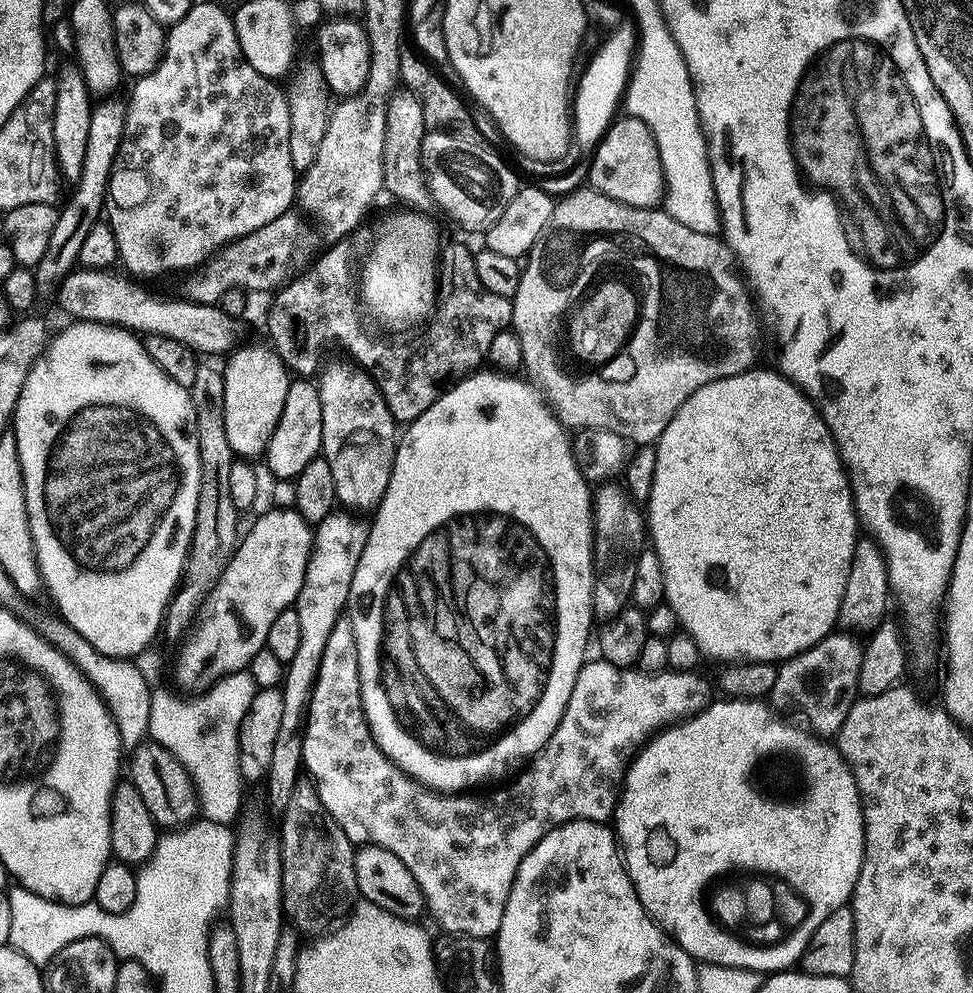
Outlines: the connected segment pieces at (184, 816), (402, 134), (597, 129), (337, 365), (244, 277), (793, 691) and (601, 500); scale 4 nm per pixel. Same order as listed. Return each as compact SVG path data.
M145 738L135 745L132 752L132 776L130 783L142 794L142 802L150 810L150 814L156 819L157 825L168 830L175 830L189 822L195 821L198 816L198 801L196 787L188 777L188 771L158 743L157 740Z
M407 90L393 91L386 106L386 140L382 142L382 162L384 163L384 188L392 191L400 200L405 200L405 205L413 206L418 210L428 210L433 207L432 195L428 184L424 180L422 170L422 138L425 134L424 119L422 118L422 106L414 93Z
M621 23L607 36L609 37L589 62L581 78L579 75L572 98L574 140L585 154L595 151L617 115L616 110L619 110L623 95L627 91L628 77L631 76L638 47L638 33L633 23Z
M345 359L332 360L318 372L322 402L322 458L330 462L337 501L352 510L372 510L386 494L390 482L398 443L398 421L390 414L390 406L368 370L351 359Z
M292 210L283 212L274 218L274 222L266 222L266 226L246 234L240 240L225 244L207 263L191 273L193 276L185 282L183 295L196 304L216 304L228 288L241 287L252 292L264 292L278 280L283 281L284 270L300 236L300 222L295 215L297 213Z
M833 634L822 638L822 642L814 647L783 661L776 669L776 681L770 693L773 709L805 712L808 715L807 727L821 738L835 737L860 692L858 670L864 653L861 641L848 634L840 635L844 636Z
M601 483L592 497L592 610L597 617L613 618L629 607L632 598L634 570L638 570L638 558L646 550L646 516L623 483L606 483Z

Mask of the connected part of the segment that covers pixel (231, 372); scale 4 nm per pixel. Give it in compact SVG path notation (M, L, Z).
M246 344L237 347L227 357L224 365L226 439L237 457L263 457L267 453L270 438L278 426L278 418L282 418L282 406L286 406L290 368L271 347L263 348L260 344Z

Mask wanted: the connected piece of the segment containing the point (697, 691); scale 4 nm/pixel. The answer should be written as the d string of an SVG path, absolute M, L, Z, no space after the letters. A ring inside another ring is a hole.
M342 618L334 626L334 630L330 630L330 642L326 642L326 654L322 654L316 685L312 688L312 697L308 703L308 714L304 725L304 758L302 764L307 771L308 768L312 771L310 776L318 790L324 809L344 827L344 833L352 839L353 845L359 846L365 842L381 844L386 850L398 854L398 858L402 858L402 862L406 862L406 870L410 870L410 874L414 874L414 882L418 882L418 886L424 895L424 906L427 915L429 917L432 915L445 928L443 930L445 933L488 940L495 937L496 932L502 926L502 914L506 914L506 898L510 898L510 886L514 886L514 878L522 858L526 858L526 854L530 854L530 850L534 850L534 846L539 840L547 832L558 827L559 824L565 824L571 820L611 821L616 811L618 797L622 792L626 769L632 763L636 754L657 733L671 728L682 720L689 720L692 716L699 715L709 704L713 703L712 688L700 675L699 671L674 672L665 670L663 672L646 673L637 670L635 667L616 668L610 662L601 658L589 659L584 667L581 668L578 678L574 682L574 690L570 694L570 702L566 702L566 710L562 714L554 734L550 734L546 746L542 746L539 754L528 761L523 771L511 781L513 784L509 788L500 788L497 792L492 792L489 796L484 797L476 796L480 794L445 794L434 792L432 789L419 784L418 781L405 774L394 761L388 759L386 753L377 746L376 739L373 738L372 731L368 725L368 719L364 717L364 707L360 697L358 646L354 642L354 630L352 629L352 623L347 618Z

